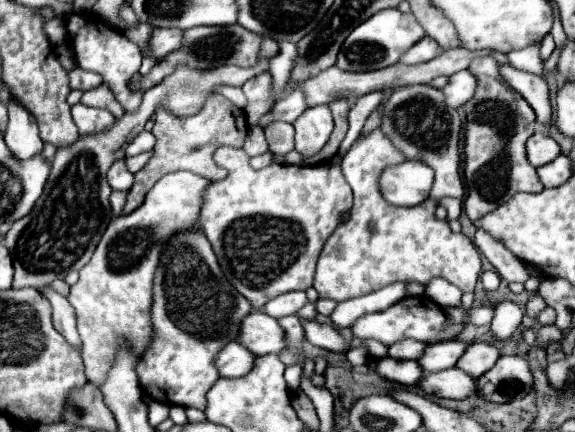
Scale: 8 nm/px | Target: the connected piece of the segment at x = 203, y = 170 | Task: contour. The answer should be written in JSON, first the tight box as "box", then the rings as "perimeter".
{"box":[124,94,248,214],"perimeter":[[[216,94],[214,98],[208,98],[204,108],[198,114],[188,116],[188,118],[176,118],[176,116],[168,114],[166,110],[158,110],[154,130],[152,130],[152,134],[156,136],[154,156],[142,170],[138,170],[134,174],[134,184],[128,192],[128,198],[126,198],[126,204],[124,204],[124,214],[134,212],[144,202],[144,196],[148,194],[148,190],[168,172],[188,170],[188,172],[194,172],[198,176],[204,176],[210,182],[224,180],[226,170],[216,166],[212,154],[218,146],[242,148],[246,132],[248,132],[246,116],[240,110],[236,110],[234,104],[220,94]]]}

